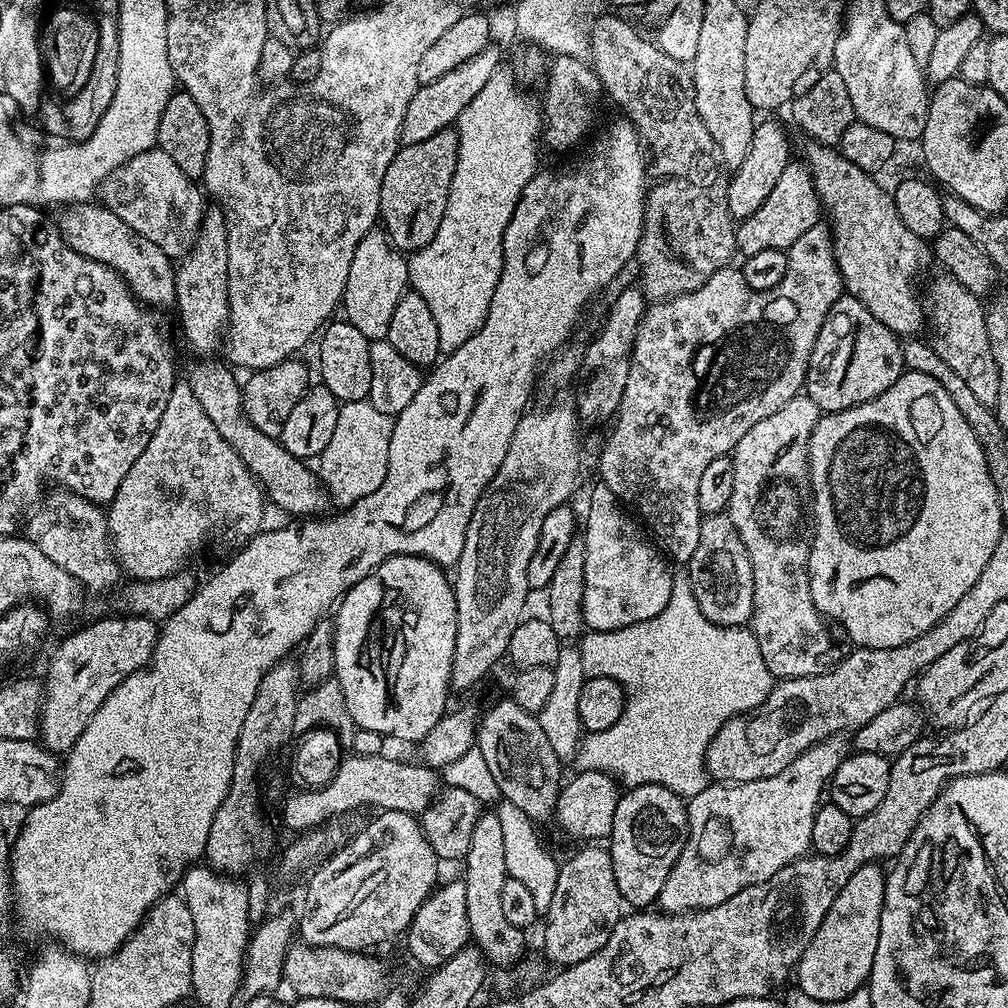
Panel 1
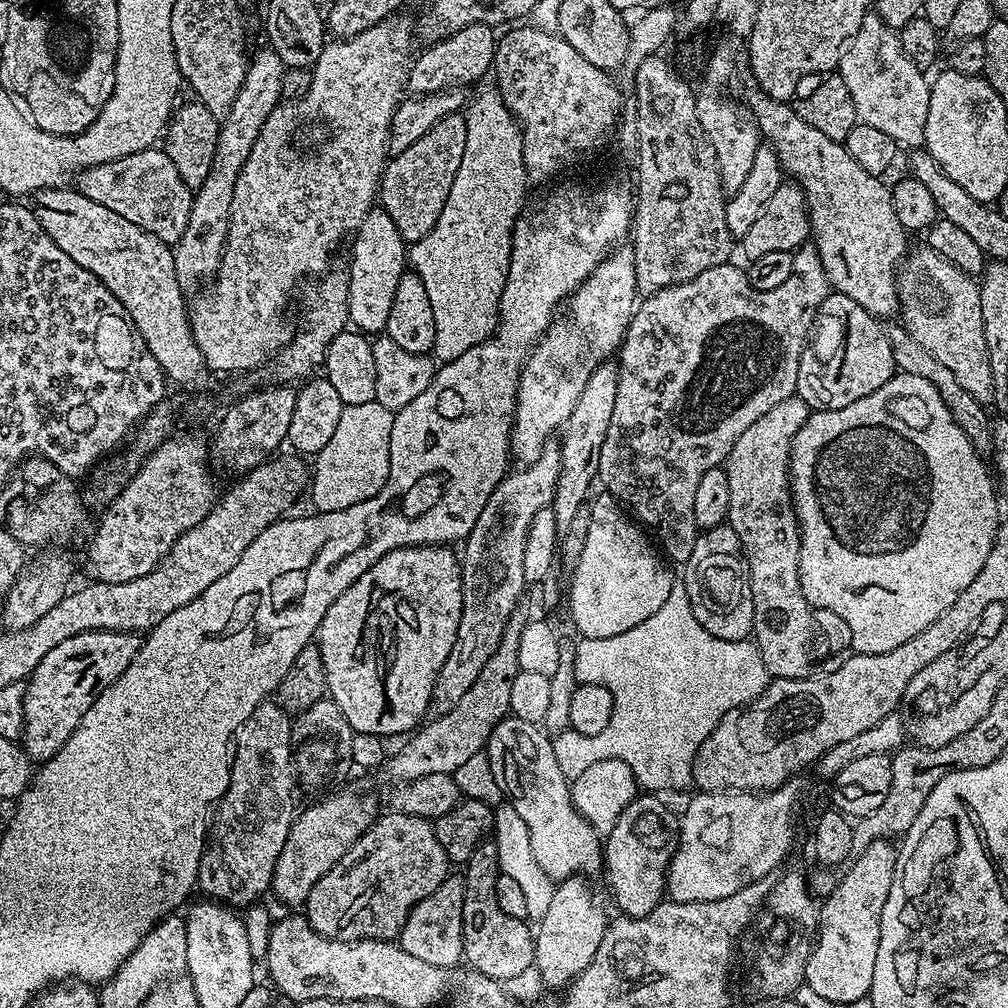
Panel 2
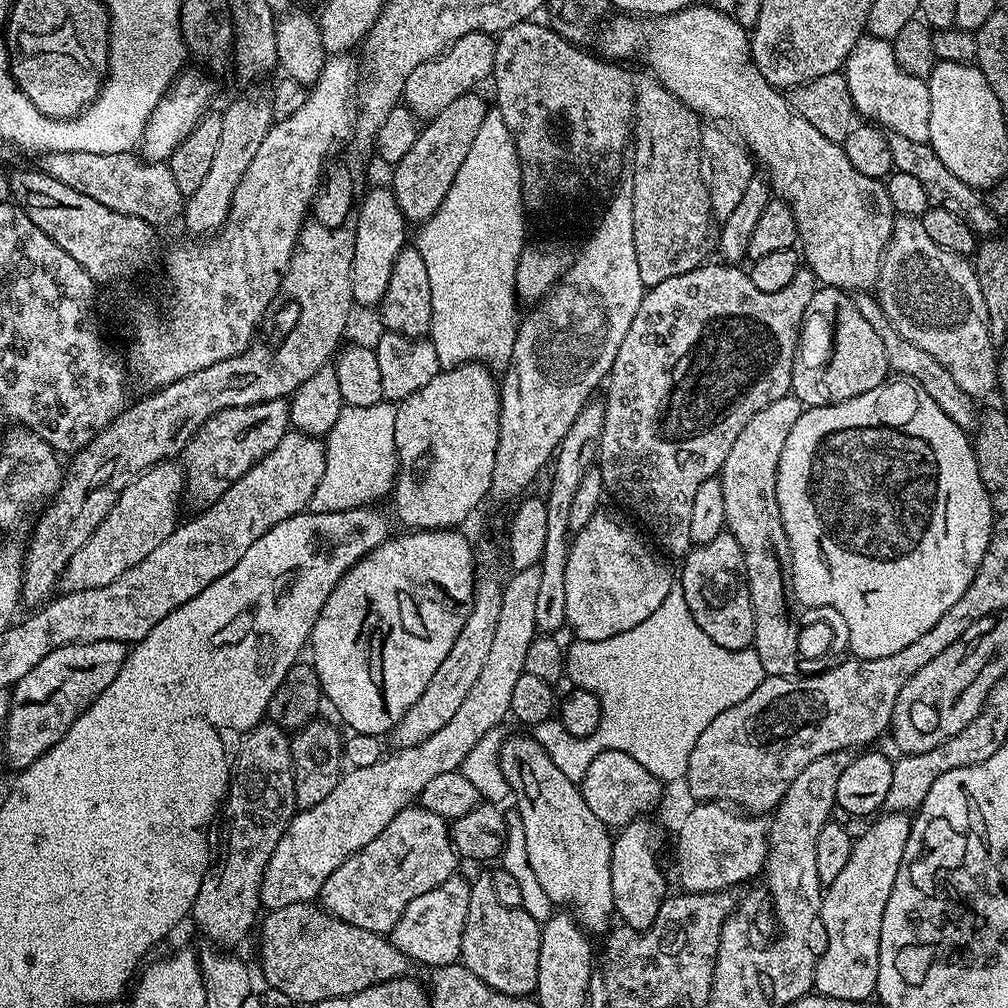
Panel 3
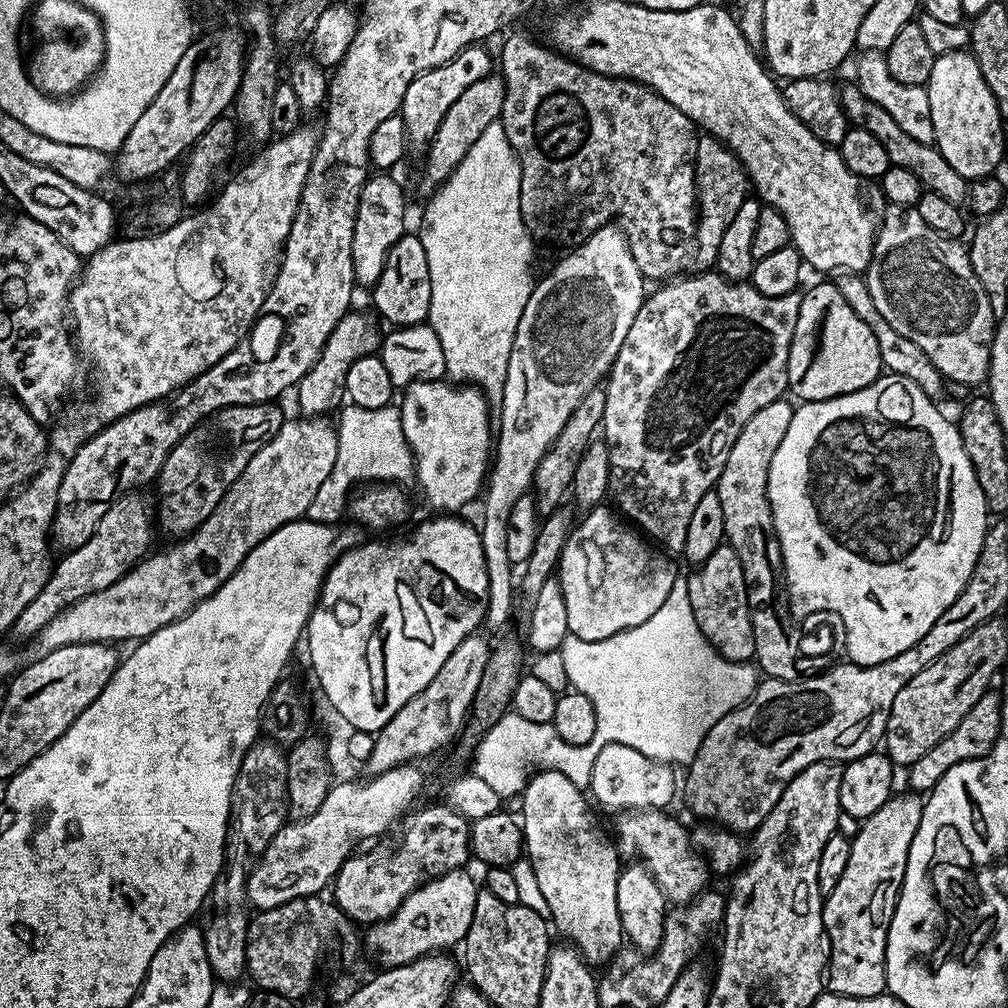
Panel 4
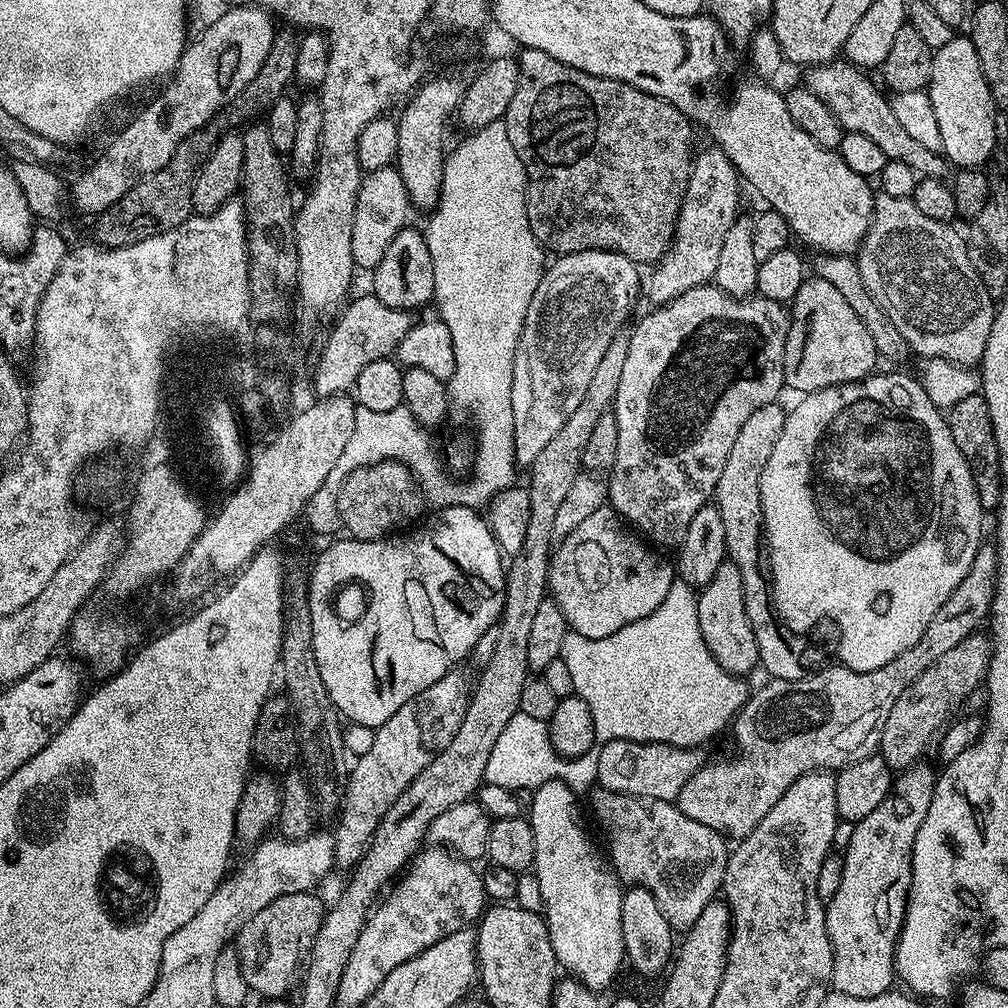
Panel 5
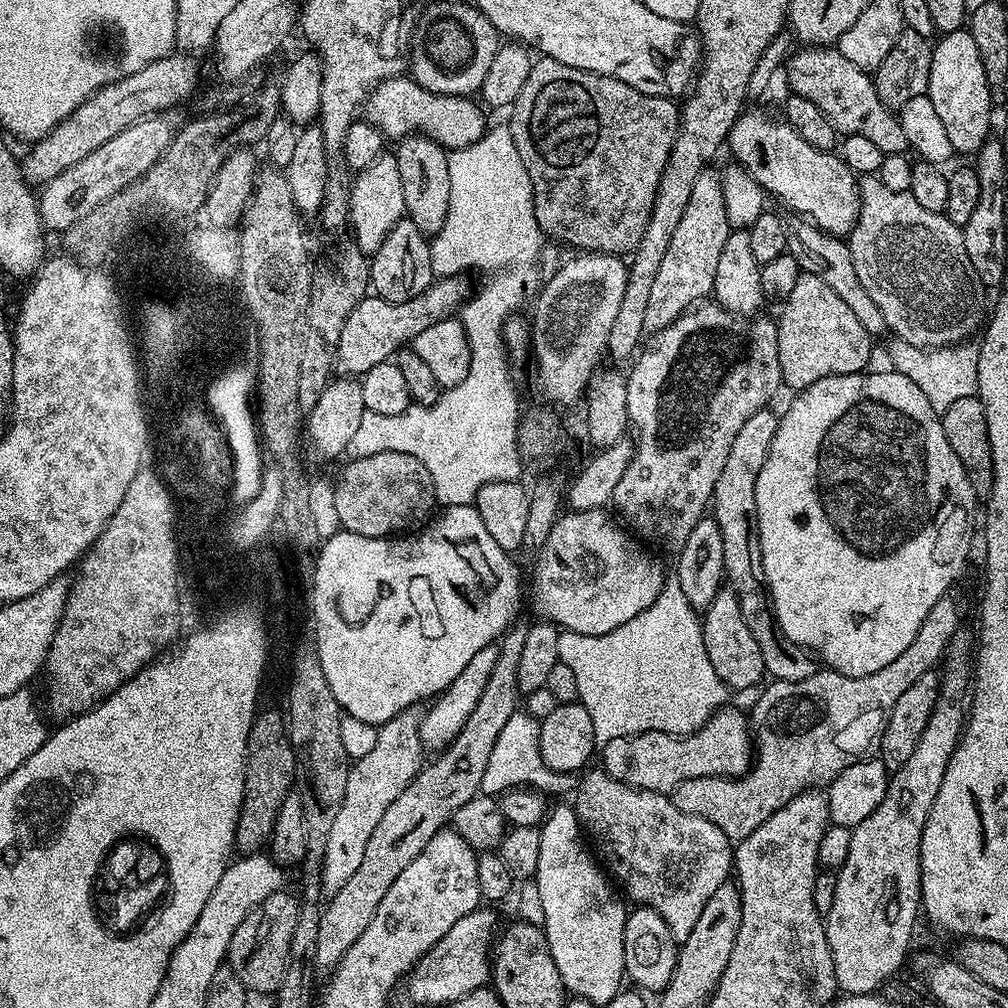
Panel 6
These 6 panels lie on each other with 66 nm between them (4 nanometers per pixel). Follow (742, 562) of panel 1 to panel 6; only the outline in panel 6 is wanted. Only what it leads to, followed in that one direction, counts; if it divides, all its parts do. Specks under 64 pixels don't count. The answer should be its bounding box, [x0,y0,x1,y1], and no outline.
[702,586,766,689]

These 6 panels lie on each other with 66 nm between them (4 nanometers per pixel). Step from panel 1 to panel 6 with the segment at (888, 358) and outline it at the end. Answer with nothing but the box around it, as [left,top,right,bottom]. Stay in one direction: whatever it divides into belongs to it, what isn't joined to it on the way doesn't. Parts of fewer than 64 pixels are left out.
[776,272,873,390]

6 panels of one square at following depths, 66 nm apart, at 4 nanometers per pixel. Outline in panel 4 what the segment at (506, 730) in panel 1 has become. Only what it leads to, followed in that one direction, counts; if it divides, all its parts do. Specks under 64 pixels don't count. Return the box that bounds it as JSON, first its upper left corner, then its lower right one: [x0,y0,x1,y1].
[519,771,625,965]

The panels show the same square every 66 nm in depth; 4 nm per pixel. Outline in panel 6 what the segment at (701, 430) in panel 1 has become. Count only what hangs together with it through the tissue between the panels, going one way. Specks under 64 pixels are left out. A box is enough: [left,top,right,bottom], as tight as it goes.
[611,302,782,554]

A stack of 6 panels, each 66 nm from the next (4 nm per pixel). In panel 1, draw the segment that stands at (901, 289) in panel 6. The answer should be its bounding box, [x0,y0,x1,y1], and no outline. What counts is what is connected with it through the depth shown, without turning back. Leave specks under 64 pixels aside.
[922,274,998,404]

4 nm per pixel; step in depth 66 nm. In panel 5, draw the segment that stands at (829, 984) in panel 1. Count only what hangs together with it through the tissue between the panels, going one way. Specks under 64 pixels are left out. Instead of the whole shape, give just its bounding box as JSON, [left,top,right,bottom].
[824,762,937,998]

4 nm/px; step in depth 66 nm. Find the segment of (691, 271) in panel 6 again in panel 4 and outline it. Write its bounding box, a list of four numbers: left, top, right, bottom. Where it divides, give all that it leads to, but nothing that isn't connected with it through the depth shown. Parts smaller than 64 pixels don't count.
[694,135,750,270]

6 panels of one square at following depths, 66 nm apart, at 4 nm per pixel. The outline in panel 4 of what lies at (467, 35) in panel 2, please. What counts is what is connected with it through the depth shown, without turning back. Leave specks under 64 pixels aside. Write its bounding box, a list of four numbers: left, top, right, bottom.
[398,43,494,149]

